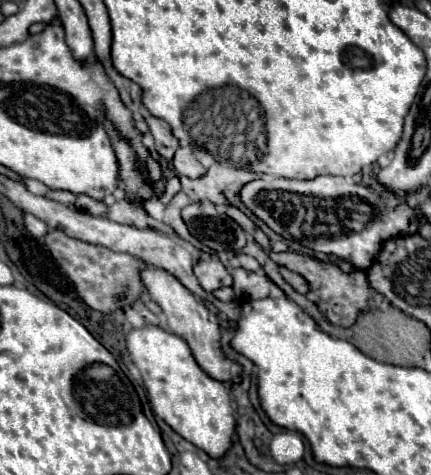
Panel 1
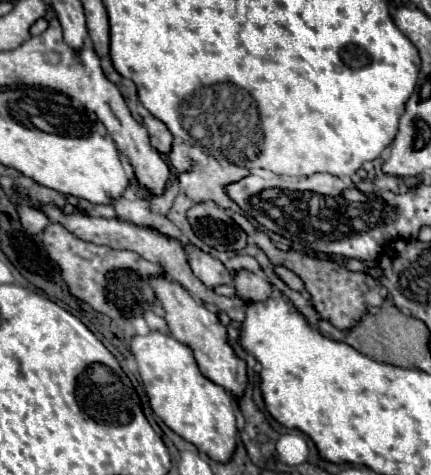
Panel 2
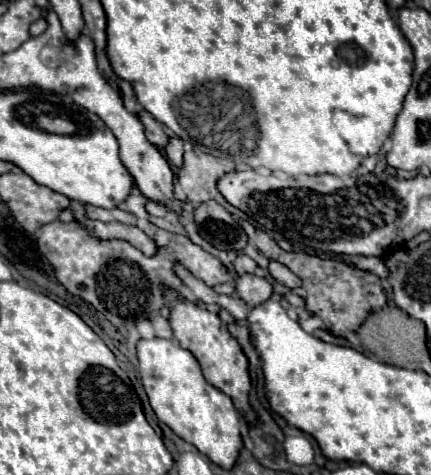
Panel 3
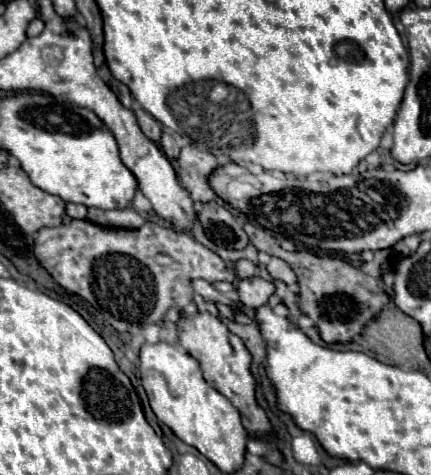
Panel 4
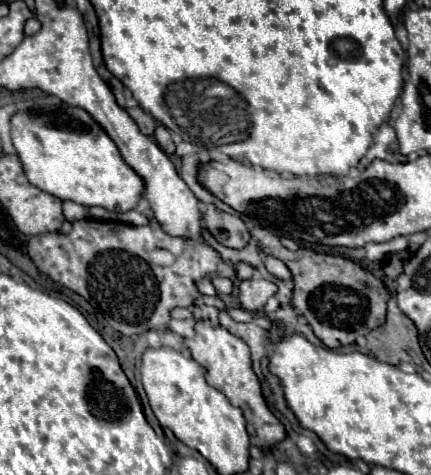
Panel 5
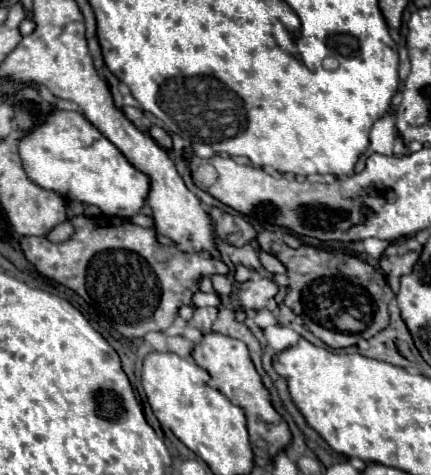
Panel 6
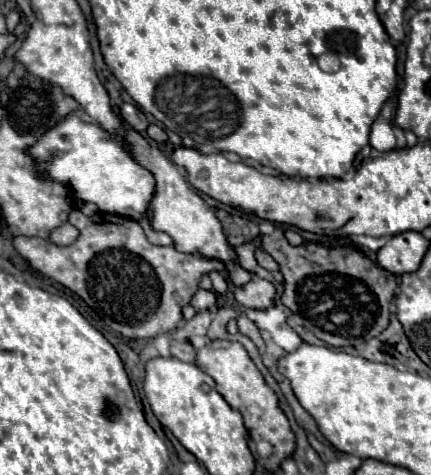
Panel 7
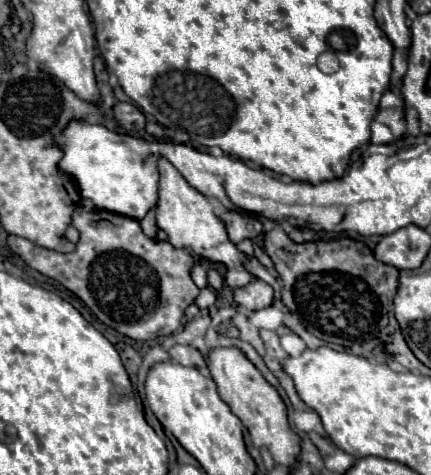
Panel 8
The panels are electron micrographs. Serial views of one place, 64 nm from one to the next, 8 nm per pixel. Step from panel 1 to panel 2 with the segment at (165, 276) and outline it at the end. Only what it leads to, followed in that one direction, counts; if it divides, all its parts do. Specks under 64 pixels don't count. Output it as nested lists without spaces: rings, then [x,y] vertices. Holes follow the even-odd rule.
[[[166,276],[152,278],[152,288],[156,292],[158,302],[164,306],[164,312],[166,312],[164,318],[170,328],[170,334],[182,344],[192,348],[194,358],[200,366],[200,372],[214,384],[228,390],[230,394],[240,396],[242,390],[246,388],[246,364],[230,348],[226,340],[226,328],[220,324],[218,316],[206,310],[202,304],[198,304],[178,282],[168,280]]]

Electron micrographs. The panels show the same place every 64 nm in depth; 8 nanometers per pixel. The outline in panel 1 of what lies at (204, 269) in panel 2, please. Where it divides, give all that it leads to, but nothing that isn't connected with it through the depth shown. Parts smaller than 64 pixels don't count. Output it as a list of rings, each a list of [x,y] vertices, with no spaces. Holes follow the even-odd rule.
[[[202,258],[194,266],[194,274],[196,274],[200,286],[206,292],[214,292],[214,290],[218,290],[222,286],[232,284],[232,276],[228,274],[228,270],[224,268],[224,264],[218,258]]]

